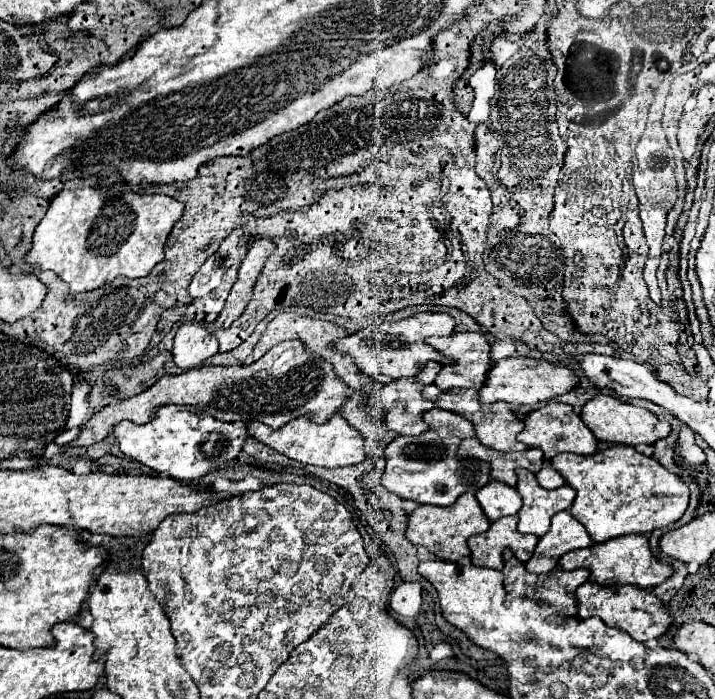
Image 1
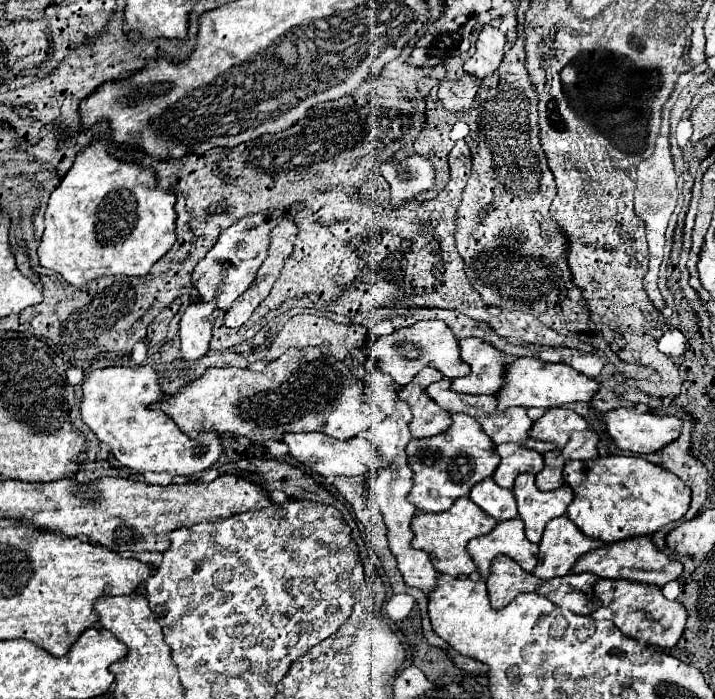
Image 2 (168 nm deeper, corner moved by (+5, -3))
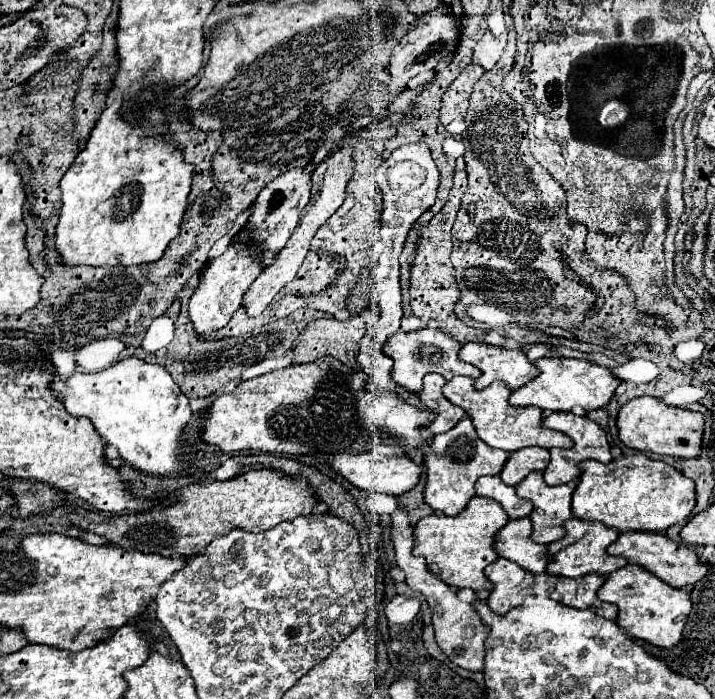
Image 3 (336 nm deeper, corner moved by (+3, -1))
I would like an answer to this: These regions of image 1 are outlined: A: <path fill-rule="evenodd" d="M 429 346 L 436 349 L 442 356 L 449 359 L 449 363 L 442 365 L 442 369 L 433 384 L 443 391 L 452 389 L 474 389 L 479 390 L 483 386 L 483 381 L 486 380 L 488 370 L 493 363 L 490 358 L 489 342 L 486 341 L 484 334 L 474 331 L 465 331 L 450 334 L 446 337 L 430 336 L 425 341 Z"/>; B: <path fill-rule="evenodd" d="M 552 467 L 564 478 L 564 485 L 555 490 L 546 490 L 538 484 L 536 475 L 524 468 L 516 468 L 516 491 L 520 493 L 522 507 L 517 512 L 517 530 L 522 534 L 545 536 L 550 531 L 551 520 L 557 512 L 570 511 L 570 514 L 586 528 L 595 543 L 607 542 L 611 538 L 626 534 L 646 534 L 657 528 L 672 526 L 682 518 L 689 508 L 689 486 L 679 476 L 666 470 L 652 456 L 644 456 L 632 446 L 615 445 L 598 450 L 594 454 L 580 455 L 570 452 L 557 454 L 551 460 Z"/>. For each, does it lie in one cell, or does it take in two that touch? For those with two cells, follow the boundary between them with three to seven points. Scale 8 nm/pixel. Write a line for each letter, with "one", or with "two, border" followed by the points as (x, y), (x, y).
A: one
B: two, border (564, 483), (567, 483), (574, 491), (574, 499), (569, 510)

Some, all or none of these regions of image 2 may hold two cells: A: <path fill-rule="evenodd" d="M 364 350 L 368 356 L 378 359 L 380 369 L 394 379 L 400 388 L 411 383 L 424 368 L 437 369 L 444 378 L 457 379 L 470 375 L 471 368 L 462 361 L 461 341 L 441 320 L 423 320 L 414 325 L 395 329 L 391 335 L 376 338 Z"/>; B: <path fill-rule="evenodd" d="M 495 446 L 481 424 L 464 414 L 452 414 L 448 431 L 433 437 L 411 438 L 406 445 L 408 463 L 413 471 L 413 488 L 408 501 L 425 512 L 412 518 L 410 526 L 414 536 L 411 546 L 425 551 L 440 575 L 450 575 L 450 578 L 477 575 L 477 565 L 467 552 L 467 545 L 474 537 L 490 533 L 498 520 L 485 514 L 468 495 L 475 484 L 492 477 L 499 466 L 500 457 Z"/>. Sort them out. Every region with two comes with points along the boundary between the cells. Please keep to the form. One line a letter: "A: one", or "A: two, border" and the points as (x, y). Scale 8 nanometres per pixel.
A: one
B: two, border (467, 496), (459, 497), (442, 512), (425, 513)

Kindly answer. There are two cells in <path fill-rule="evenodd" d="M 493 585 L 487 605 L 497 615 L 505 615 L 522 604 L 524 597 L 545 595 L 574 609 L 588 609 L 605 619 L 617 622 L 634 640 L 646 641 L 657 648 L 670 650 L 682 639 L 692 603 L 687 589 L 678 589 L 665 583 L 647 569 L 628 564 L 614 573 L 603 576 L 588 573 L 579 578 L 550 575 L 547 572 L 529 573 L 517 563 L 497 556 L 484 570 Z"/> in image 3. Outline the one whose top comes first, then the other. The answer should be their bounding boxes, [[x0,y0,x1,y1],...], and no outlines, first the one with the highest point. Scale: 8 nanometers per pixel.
[[484,556,618,621],[597,564,692,650]]

